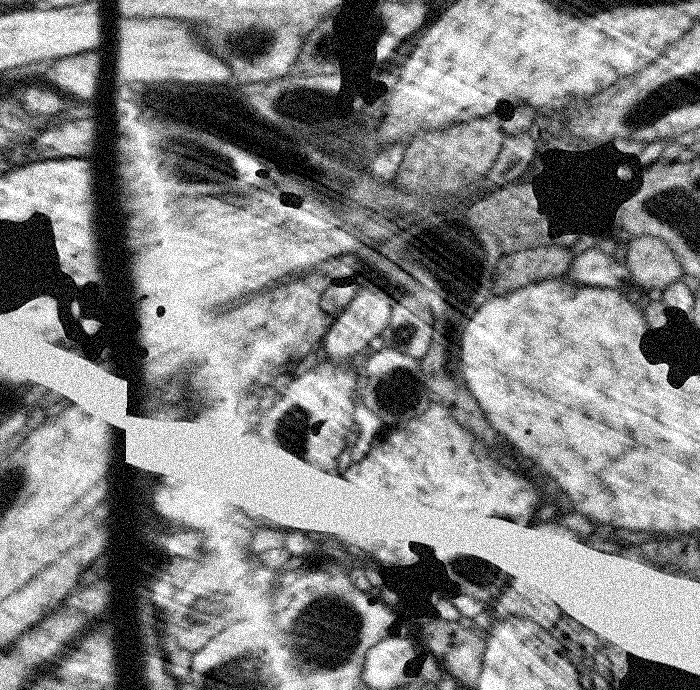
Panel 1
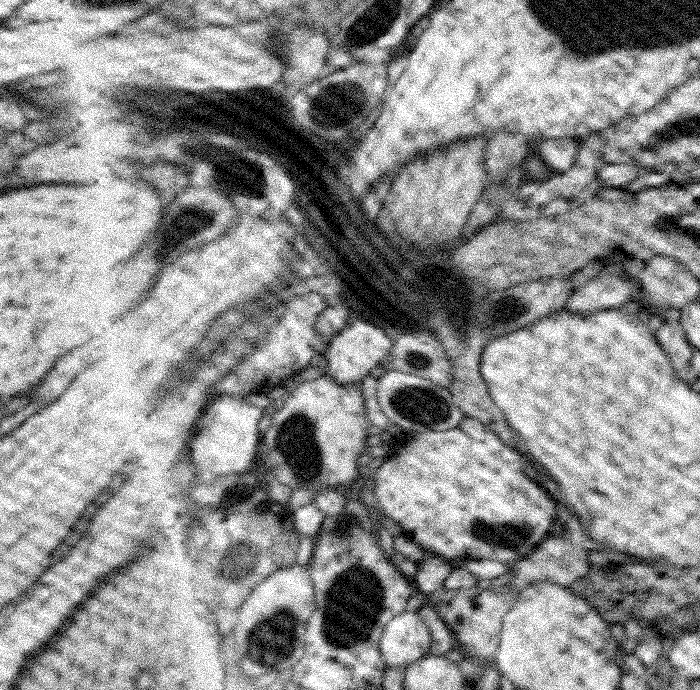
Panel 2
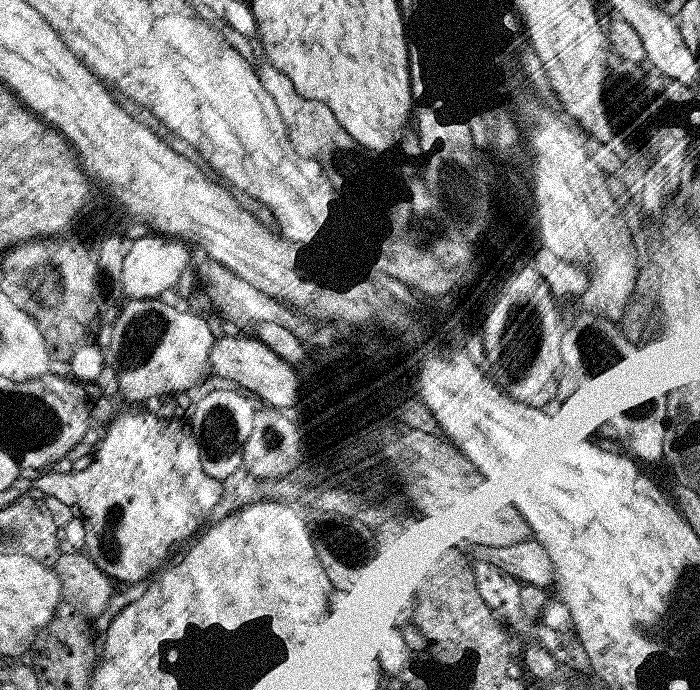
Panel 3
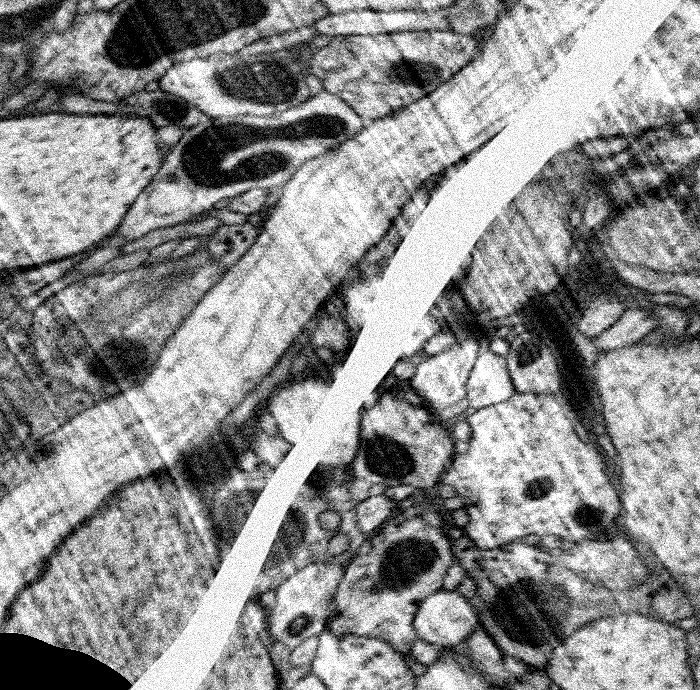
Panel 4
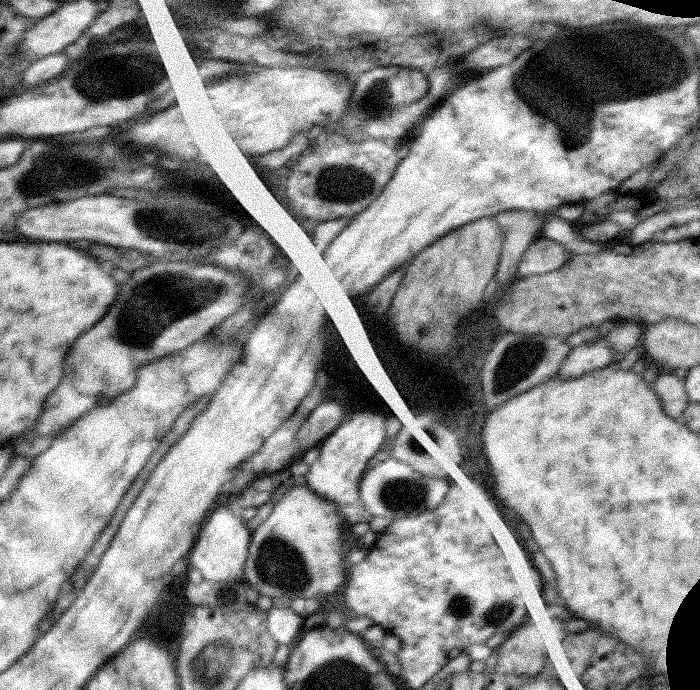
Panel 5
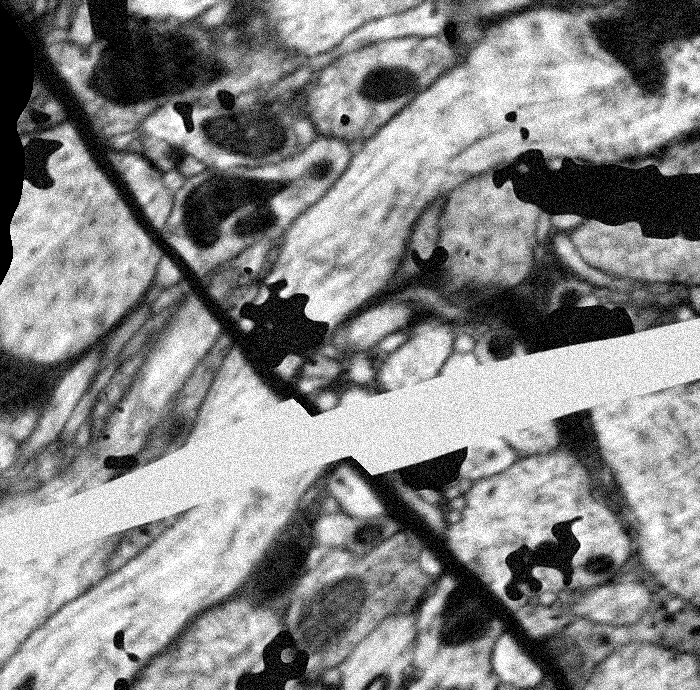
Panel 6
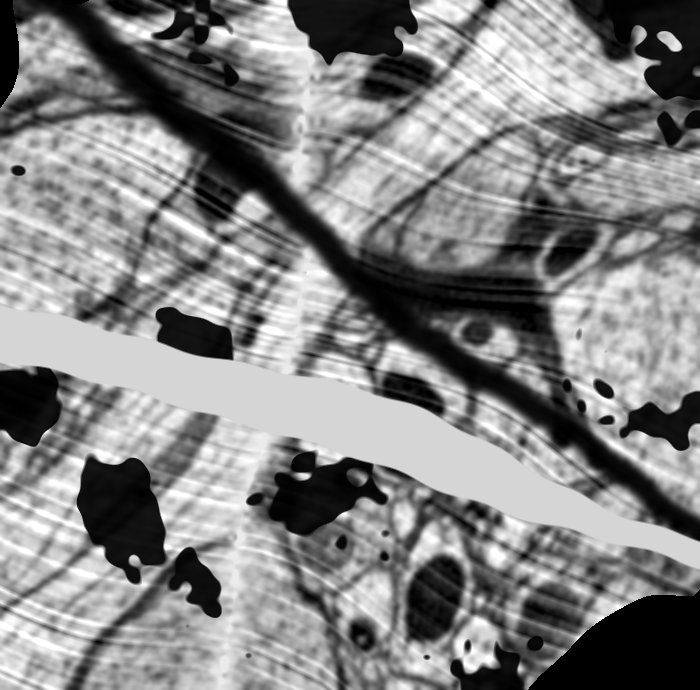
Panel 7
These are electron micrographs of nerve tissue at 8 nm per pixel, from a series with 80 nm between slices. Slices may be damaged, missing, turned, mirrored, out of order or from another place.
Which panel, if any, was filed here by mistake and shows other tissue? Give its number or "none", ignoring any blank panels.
none

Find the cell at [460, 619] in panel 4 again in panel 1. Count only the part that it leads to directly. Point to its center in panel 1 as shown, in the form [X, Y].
[393, 662]

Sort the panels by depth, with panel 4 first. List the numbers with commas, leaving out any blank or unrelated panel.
4, 6, 7, 5, 3, 2, 1

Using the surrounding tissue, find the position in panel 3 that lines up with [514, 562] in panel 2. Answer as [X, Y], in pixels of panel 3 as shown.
[85, 553]

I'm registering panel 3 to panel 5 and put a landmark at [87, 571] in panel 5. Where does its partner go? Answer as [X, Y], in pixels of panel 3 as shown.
[154, 125]

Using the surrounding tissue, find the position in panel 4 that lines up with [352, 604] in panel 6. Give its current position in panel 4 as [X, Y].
[296, 532]

